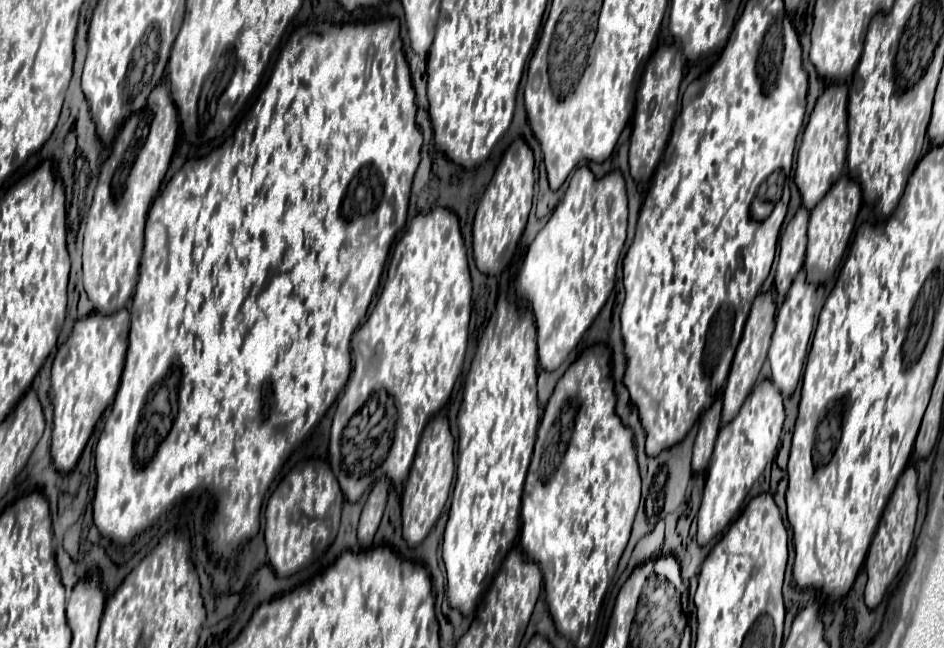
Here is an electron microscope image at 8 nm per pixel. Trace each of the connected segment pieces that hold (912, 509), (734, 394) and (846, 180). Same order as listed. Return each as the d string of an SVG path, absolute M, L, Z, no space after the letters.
M899 481L895 493L891 495L891 499L887 501L885 505L885 511L881 515L881 521L879 521L879 527L877 527L877 533L871 541L871 547L869 547L869 553L867 553L867 559L865 559L865 569L867 569L867 587L865 587L865 603L867 607L877 607L879 601L883 599L889 583L895 579L895 575L899 573L899 569L905 565L907 561L907 553L911 549L911 541L913 541L913 529L915 529L915 517L917 517L917 489L915 489L915 483L911 481L911 485L903 481Z
M767 291L767 293L759 293L751 305L751 313L747 317L745 329L743 329L743 337L739 341L739 347L735 351L733 363L731 363L731 371L723 389L723 423L729 423L739 407L743 405L743 399L751 393L751 387L757 381L757 375L761 371L761 365L767 357L767 349L771 343L771 335L773 335L773 327L775 327L775 315L777 315L777 303L775 303L775 291Z
M843 173L833 183L833 187L825 193L825 197L811 209L809 243L807 243L807 255L805 255L805 265L803 265L809 283L827 281L839 267L841 257L847 249L851 231L853 231L853 225L855 225L859 205L861 205L861 187L853 177Z

